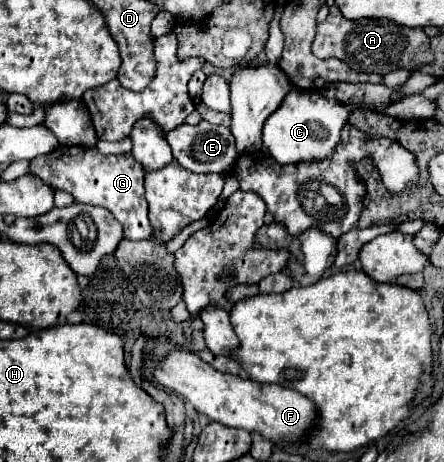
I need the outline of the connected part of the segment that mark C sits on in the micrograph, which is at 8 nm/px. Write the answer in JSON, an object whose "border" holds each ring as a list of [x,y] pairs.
{"border":[[[292,89],[278,111],[270,115],[264,123],[262,131],[262,145],[264,151],[270,153],[278,163],[300,163],[310,159],[324,159],[330,155],[334,145],[340,139],[340,129],[348,121],[348,115],[356,107],[342,105],[338,101],[326,99],[320,91],[306,91],[306,89]]]}

